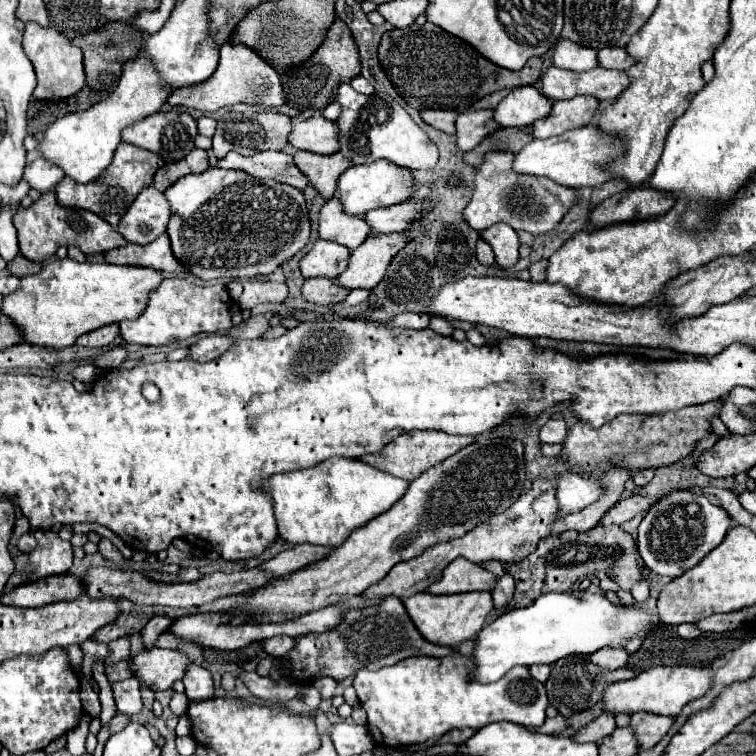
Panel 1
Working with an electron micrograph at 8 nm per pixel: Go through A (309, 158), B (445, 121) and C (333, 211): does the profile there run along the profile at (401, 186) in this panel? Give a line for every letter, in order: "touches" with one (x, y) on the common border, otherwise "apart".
A: touches (339, 178)
B: apart
C: touches (343, 210)

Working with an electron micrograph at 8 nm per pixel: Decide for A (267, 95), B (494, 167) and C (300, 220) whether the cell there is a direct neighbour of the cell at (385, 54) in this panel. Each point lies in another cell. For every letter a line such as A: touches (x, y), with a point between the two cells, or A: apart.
A: apart
B: apart
C: apart

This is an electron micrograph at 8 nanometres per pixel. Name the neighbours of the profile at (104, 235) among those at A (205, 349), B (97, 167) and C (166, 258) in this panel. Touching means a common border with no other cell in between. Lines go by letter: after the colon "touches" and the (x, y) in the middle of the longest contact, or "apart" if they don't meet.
A: apart
B: apart
C: touches (114, 247)

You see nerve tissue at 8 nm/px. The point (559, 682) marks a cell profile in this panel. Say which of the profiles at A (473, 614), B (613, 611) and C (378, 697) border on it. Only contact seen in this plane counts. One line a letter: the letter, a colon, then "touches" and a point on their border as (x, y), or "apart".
A: apart
B: touches (569, 655)
C: touches (546, 693)

